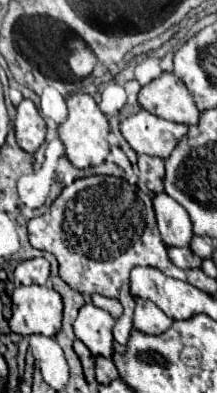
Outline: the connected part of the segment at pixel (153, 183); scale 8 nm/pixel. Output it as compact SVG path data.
M138 155L138 167L140 167L140 181L144 181L152 193L160 193L164 189L164 159Z

